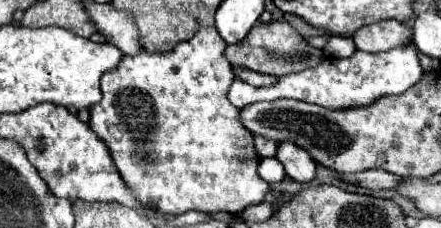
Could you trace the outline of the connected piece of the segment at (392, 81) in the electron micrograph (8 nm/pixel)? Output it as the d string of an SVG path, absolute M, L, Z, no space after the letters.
M415 43L399 45L395 49L383 51L383 53L367 53L367 51L355 51L347 59L323 59L321 65L305 69L301 73L293 75L283 75L277 79L275 85L271 87L251 87L239 79L233 81L229 89L229 101L243 109L245 105L251 105L255 101L273 101L281 97L289 99L299 99L307 103L319 103L327 109L349 109L349 107L363 107L371 105L379 97L385 95L395 95L407 91L411 85L415 85L423 75L421 63L419 63L419 53Z

